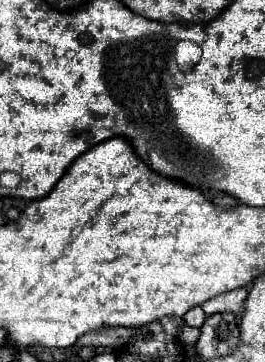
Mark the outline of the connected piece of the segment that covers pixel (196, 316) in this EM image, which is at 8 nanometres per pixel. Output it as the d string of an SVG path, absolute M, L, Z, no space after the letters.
M196 306L196 308L192 308L192 310L188 310L188 312L186 312L184 322L186 322L188 326L192 326L192 328L200 328L200 326L202 326L202 322L204 322L204 318L206 318L204 310L202 310L200 306Z

